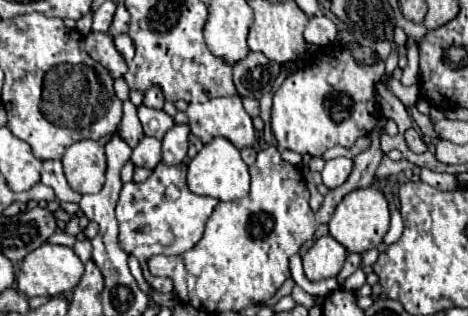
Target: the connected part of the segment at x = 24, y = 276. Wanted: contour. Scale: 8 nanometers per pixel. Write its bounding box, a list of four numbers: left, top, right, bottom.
[16,243,84,297]

